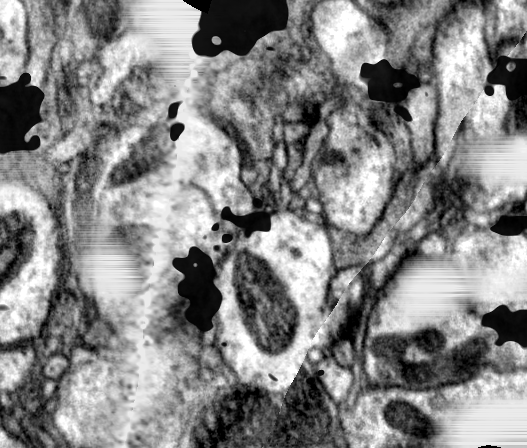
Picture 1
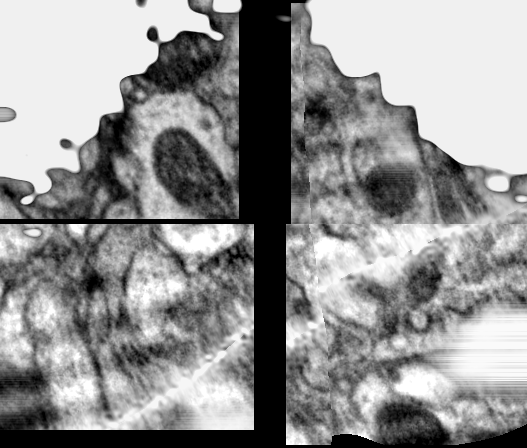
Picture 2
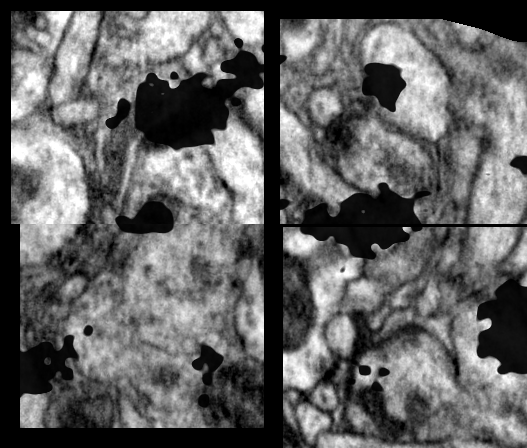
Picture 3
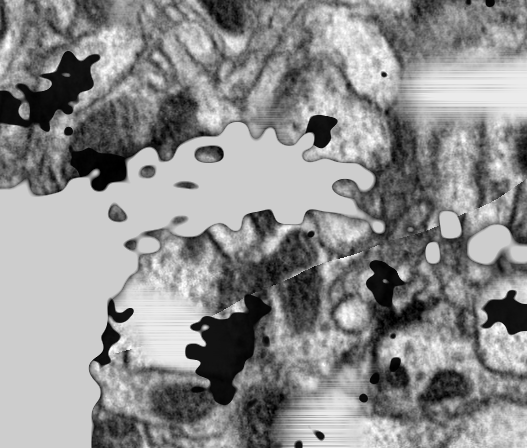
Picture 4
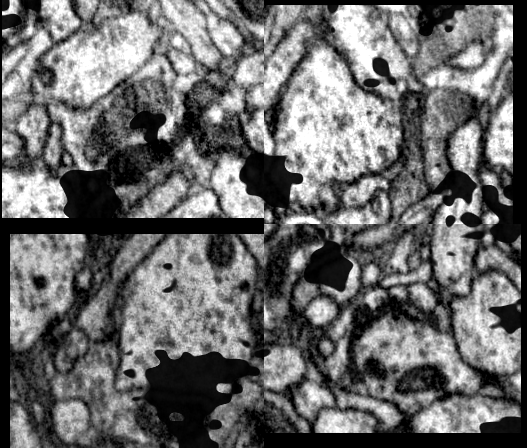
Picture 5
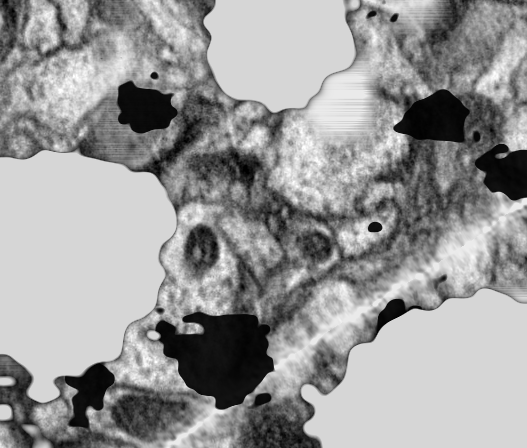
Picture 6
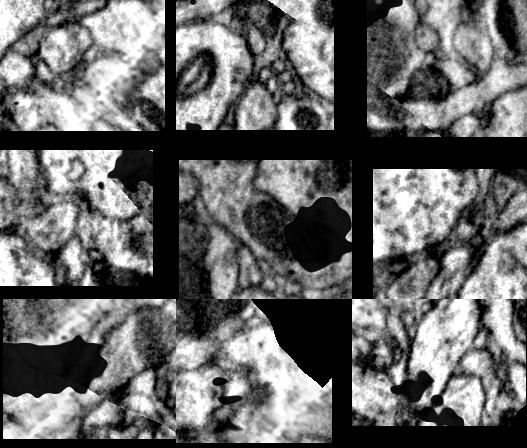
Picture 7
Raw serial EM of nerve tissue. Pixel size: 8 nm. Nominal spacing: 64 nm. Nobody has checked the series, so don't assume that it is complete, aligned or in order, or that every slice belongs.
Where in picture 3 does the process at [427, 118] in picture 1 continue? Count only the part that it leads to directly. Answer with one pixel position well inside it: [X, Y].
[471, 144]

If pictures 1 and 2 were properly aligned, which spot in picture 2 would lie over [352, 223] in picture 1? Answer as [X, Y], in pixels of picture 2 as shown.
[150, 265]

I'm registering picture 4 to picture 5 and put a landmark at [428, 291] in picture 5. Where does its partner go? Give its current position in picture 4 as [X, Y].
[455, 298]

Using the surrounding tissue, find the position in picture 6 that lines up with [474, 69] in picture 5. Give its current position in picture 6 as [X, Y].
[479, 72]

